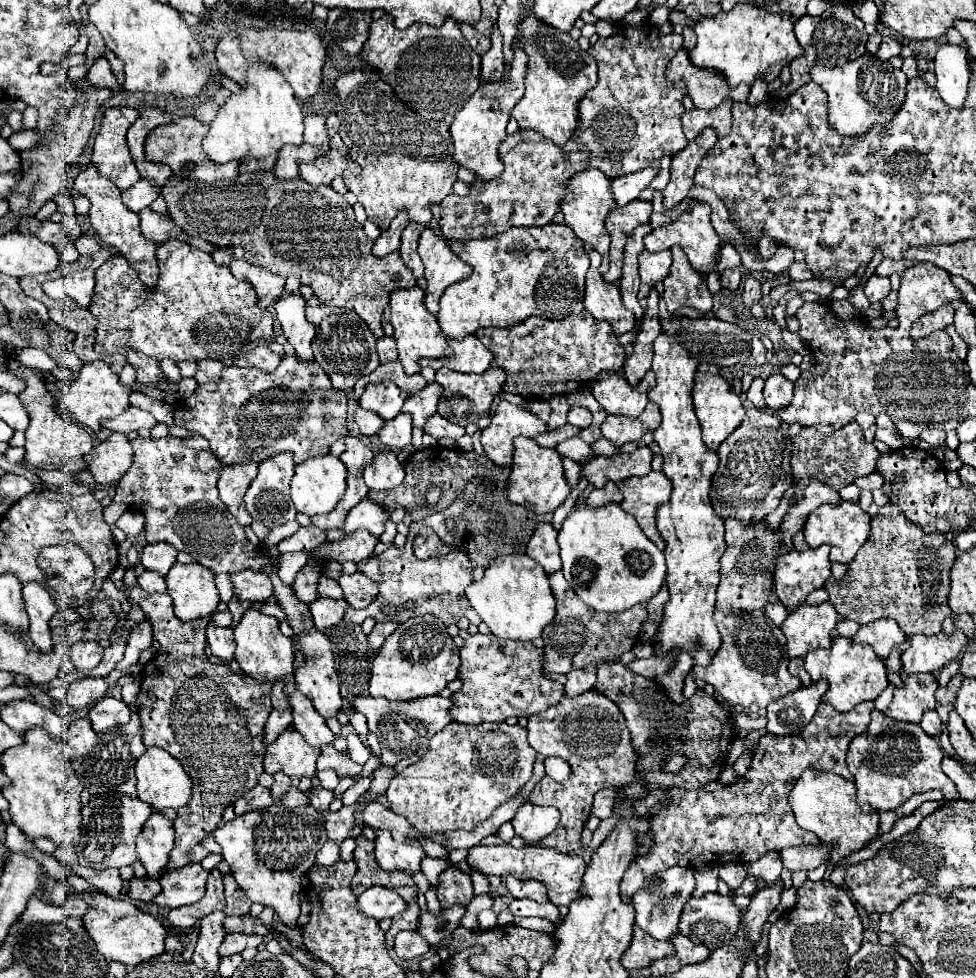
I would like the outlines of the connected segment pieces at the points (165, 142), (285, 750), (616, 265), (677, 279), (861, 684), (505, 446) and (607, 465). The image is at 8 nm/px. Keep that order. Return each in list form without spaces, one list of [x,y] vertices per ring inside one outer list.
[[[186,116],[172,124],[158,126],[150,136],[146,138],[146,160],[156,164],[168,164],[174,172],[174,178],[178,180],[200,180],[200,182],[214,182],[214,180],[226,180],[238,176],[238,162],[230,164],[210,164],[206,160],[206,154],[202,152],[202,140],[208,134],[208,126],[200,120]]]
[[[284,730],[270,748],[266,748],[264,770],[268,774],[286,772],[296,778],[312,778],[316,774],[316,758],[320,750],[310,746],[298,730]]]
[[[634,200],[630,204],[622,206],[622,208],[616,208],[606,218],[606,228],[608,228],[610,238],[612,238],[612,244],[610,244],[610,270],[604,276],[606,282],[618,284],[618,280],[622,278],[622,264],[624,264],[624,246],[626,246],[626,240],[628,240],[630,232],[636,226],[648,224],[650,214],[652,214],[652,204],[650,202]]]
[[[672,248],[672,270],[664,280],[664,302],[668,312],[680,308],[694,308],[702,314],[708,314],[714,306],[712,296],[706,288],[704,278],[690,266],[682,248]]]
[[[836,636],[828,650],[818,648],[816,652],[808,652],[804,662],[804,668],[814,682],[820,678],[826,678],[830,682],[830,688],[822,696],[822,702],[832,704],[838,712],[850,712],[860,702],[876,700],[886,688],[884,662],[874,654],[874,650],[868,644],[856,644],[854,640]]]
[[[502,400],[492,416],[490,426],[482,430],[482,446],[490,460],[494,460],[500,466],[510,466],[514,456],[512,440],[516,436],[536,438],[546,430],[548,424],[540,420],[534,412],[530,412],[526,406]]]
[[[648,446],[636,448],[630,454],[614,454],[608,458],[592,458],[582,466],[582,478],[586,478],[594,488],[602,488],[608,480],[620,482],[630,476],[648,474],[652,462],[652,452]]]

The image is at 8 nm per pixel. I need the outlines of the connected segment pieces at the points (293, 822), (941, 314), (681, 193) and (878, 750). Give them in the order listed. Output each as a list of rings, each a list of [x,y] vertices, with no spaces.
[[[272,804],[270,808],[238,816],[232,822],[222,822],[214,830],[214,838],[246,896],[252,902],[272,908],[286,926],[298,928],[296,920],[300,916],[302,874],[314,866],[318,848],[326,842],[322,814],[310,804],[298,808],[282,808],[282,804]]]
[[[944,304],[940,310],[918,318],[910,330],[910,336],[924,338],[936,330],[944,330],[952,322],[954,322],[954,308],[952,308],[952,304]]]
[[[706,130],[702,132],[702,136],[698,136],[698,140],[688,142],[688,146],[678,156],[672,158],[670,182],[664,188],[664,208],[666,210],[672,210],[686,198],[686,194],[692,188],[694,172],[700,160],[708,154],[708,150],[716,144],[716,140],[718,136],[714,136],[714,130]]]
[[[872,710],[870,716],[872,716],[872,720],[870,720],[866,732],[852,738],[852,742],[848,746],[848,754],[846,754],[846,764],[848,764],[848,770],[854,776],[854,784],[856,784],[856,790],[858,790],[858,804],[870,804],[876,810],[896,810],[898,806],[902,806],[914,794],[926,792],[926,790],[932,790],[932,788],[942,790],[946,800],[960,798],[960,794],[956,790],[956,784],[940,768],[944,752],[932,736],[926,736],[926,732],[922,732],[922,728],[918,724],[892,720],[878,710]]]

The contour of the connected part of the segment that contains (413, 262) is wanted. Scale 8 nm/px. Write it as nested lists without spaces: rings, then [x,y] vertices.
[[[408,224],[406,230],[402,232],[402,242],[400,242],[400,256],[404,260],[404,264],[412,270],[414,278],[422,278],[422,272],[424,272],[424,266],[422,266],[422,260],[416,252],[416,246],[418,246],[418,236],[420,232],[424,230],[424,224]]]

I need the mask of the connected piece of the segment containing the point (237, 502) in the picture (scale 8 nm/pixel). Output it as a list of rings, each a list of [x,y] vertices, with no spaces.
[[[240,464],[240,466],[224,466],[220,480],[218,480],[218,490],[220,490],[220,500],[228,506],[232,516],[238,520],[240,526],[248,526],[252,522],[250,514],[244,508],[244,494],[250,486],[250,480],[256,478],[258,464]]]

